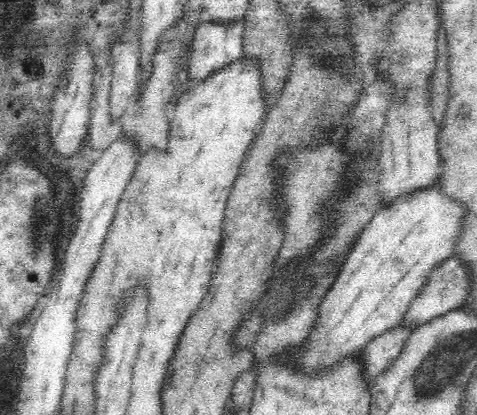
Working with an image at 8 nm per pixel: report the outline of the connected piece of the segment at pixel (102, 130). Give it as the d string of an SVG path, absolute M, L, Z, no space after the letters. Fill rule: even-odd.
M102 66L97 78L95 90L95 110L89 119L88 136L90 147L98 156L105 148L108 148L122 133L120 122L114 122L108 115L108 98L110 98L112 66Z

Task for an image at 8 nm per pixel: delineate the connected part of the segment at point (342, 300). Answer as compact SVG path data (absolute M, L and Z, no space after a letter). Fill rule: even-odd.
M438 183L419 195L406 196L398 204L378 210L347 256L328 296L324 296L324 304L320 304L320 329L315 328L307 348L302 348L303 368L336 364L340 356L365 348L369 340L396 327L416 292L420 292L428 272L453 256L456 224L460 224L460 206L444 200Z

